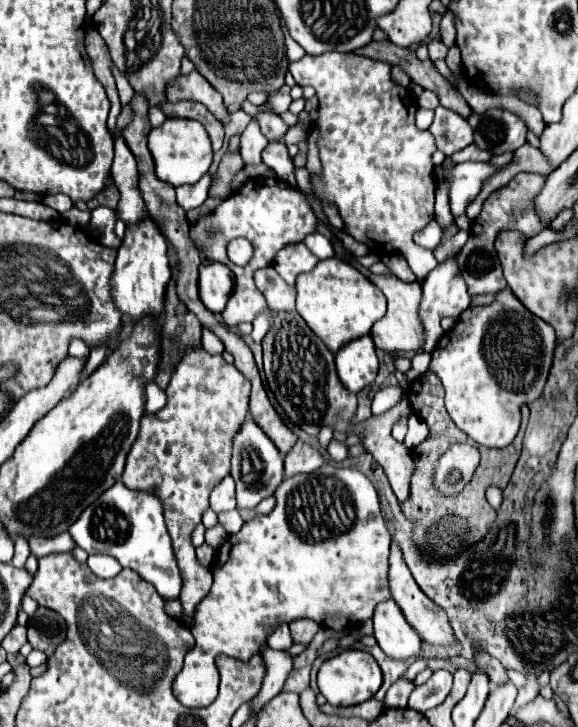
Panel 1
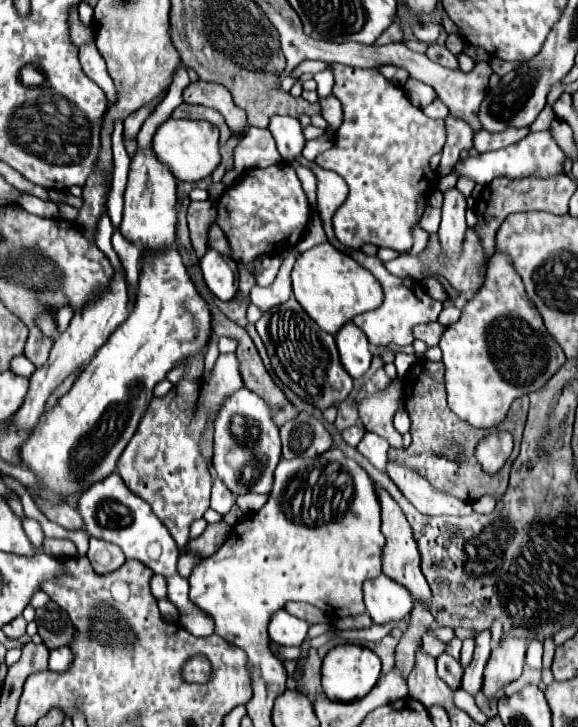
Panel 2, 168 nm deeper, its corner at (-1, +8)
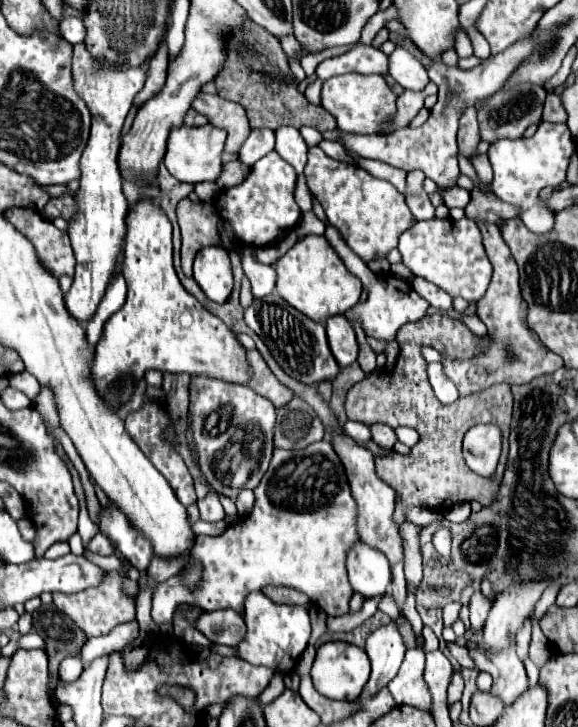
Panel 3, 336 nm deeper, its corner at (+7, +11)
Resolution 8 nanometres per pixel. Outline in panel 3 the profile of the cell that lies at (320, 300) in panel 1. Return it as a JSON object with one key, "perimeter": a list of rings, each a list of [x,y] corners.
{"perimeter":[[[324,235],[302,237],[284,257],[274,263],[276,269],[276,291],[294,309],[308,315],[316,323],[326,323],[328,317],[346,313],[360,301],[362,283],[358,277],[348,273],[340,257],[336,257],[332,245]]]}

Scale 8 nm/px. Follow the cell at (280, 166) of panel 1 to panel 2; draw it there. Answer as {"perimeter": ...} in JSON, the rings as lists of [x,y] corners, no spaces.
{"perimeter":[[[288,162],[288,164],[290,164],[294,170],[296,170],[296,174],[298,174],[300,182],[302,182],[302,188],[304,188],[304,192],[306,192],[306,196],[308,196],[310,204],[314,206],[314,204],[316,204],[316,184],[318,184],[318,180],[316,180],[314,172],[312,172],[310,168],[304,168],[304,166],[300,166],[298,162]]]}

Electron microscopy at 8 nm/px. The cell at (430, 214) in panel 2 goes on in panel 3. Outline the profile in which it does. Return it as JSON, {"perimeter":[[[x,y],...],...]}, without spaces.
{"perimeter":[[[410,171],[406,177],[406,205],[410,207],[412,215],[418,219],[418,221],[424,221],[424,219],[432,219],[434,217],[434,207],[428,199],[428,193],[422,189],[422,183],[426,176],[420,171]]]}

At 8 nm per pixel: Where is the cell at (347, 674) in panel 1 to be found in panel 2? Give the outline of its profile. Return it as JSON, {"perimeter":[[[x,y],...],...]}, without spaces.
{"perimeter":[[[338,644],[322,660],[322,688],[330,700],[352,702],[364,698],[380,678],[380,658],[362,644]]]}

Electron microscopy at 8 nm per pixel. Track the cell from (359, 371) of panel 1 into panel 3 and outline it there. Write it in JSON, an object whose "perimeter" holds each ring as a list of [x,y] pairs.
{"perimeter":[[[334,315],[326,321],[326,335],[330,349],[340,367],[348,367],[358,359],[358,341],[352,323],[344,315]]]}

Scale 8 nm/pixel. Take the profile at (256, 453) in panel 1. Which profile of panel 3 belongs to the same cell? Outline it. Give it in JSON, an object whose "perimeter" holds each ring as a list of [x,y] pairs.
{"perimeter":[[[190,379],[190,429],[198,463],[216,493],[236,497],[242,489],[254,489],[268,469],[272,457],[274,405],[246,385],[230,385],[220,379]]]}

